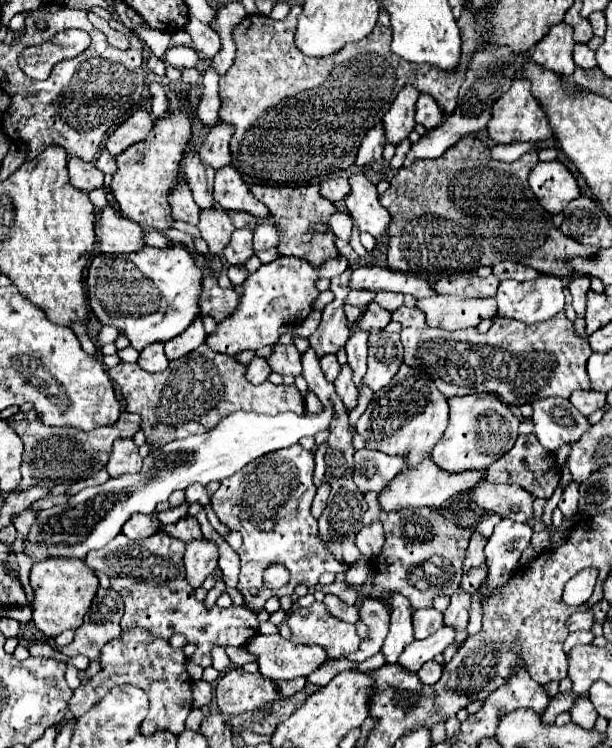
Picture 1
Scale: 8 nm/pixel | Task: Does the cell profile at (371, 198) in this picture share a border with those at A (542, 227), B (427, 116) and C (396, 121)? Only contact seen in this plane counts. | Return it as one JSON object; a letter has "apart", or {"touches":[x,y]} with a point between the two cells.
{"A":{"touches":[387,229]},"B":"apart","C":"apart"}

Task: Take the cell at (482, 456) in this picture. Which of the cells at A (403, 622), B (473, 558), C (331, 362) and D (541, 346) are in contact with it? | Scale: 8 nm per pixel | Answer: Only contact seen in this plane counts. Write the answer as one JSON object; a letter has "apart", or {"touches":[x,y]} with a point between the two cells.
{"A":"apart","B":"apart","C":"apart","D":{"touches":[481,393]}}

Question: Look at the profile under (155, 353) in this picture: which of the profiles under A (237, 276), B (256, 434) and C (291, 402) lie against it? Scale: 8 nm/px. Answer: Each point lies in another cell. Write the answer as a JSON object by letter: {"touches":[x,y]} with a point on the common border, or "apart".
{"A":"apart","B":"apart","C":{"touches":[152,371]}}

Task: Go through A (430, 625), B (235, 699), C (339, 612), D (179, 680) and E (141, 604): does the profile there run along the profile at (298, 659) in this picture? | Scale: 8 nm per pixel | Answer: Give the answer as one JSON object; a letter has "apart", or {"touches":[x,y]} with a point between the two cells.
{"A":"apart","B":{"touches":[280,680]},"C":"apart","D":"apart","E":{"touches":[249,639]}}

